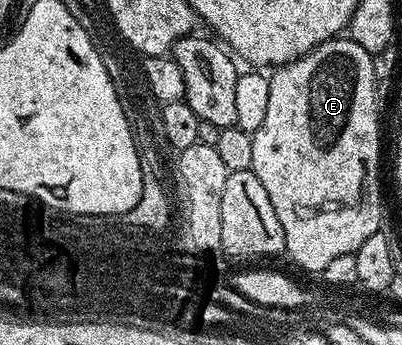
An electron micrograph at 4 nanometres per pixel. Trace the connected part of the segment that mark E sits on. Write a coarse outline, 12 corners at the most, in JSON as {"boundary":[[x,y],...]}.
{"boundary":[[373,53],[268,76],[251,171],[320,274],[381,231]]}

